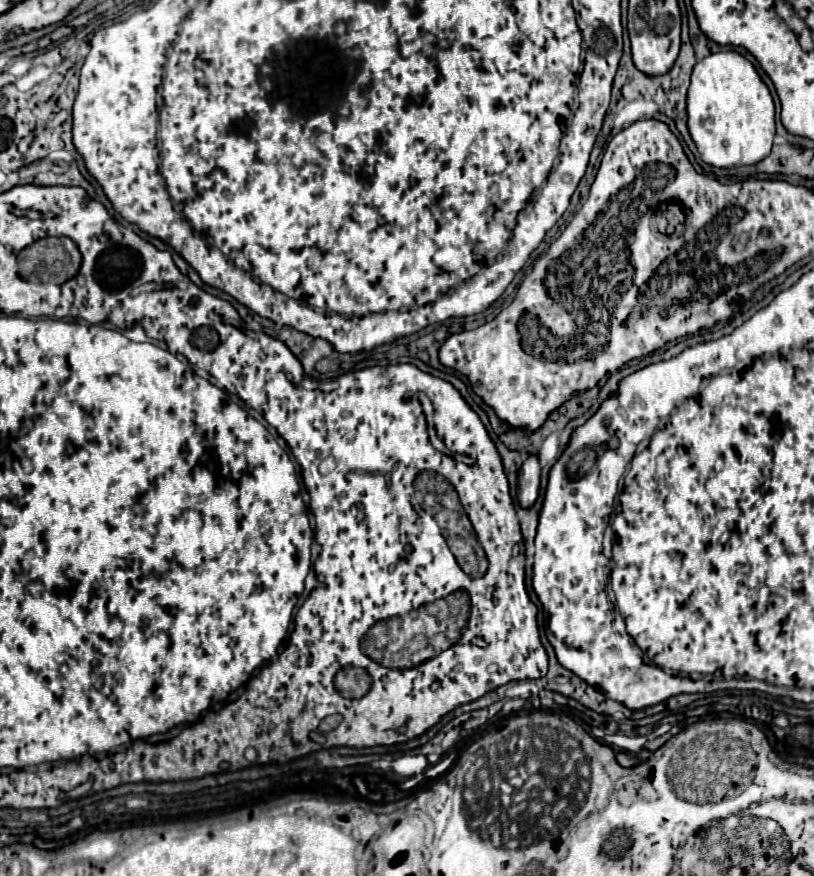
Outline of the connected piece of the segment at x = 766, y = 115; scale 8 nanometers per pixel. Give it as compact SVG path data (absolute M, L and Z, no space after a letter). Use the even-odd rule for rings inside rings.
M726 50L698 60L688 88L688 130L706 164L732 168L756 164L772 150L776 136L774 102L750 60Z

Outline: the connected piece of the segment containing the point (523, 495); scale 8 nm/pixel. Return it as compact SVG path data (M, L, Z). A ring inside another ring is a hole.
M536 456L526 458L518 472L518 502L522 508L532 508L540 494L540 464Z

